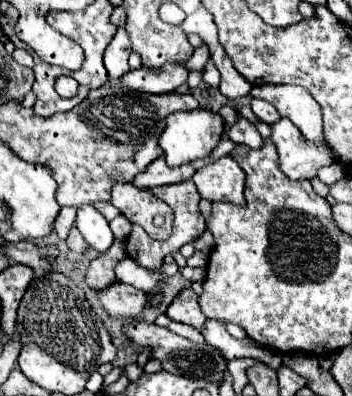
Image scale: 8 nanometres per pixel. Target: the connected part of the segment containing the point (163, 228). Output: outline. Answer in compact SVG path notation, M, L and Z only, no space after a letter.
M116 184L112 188L112 204L132 222L146 230L154 240L166 240L172 234L174 212L160 198L132 184Z

